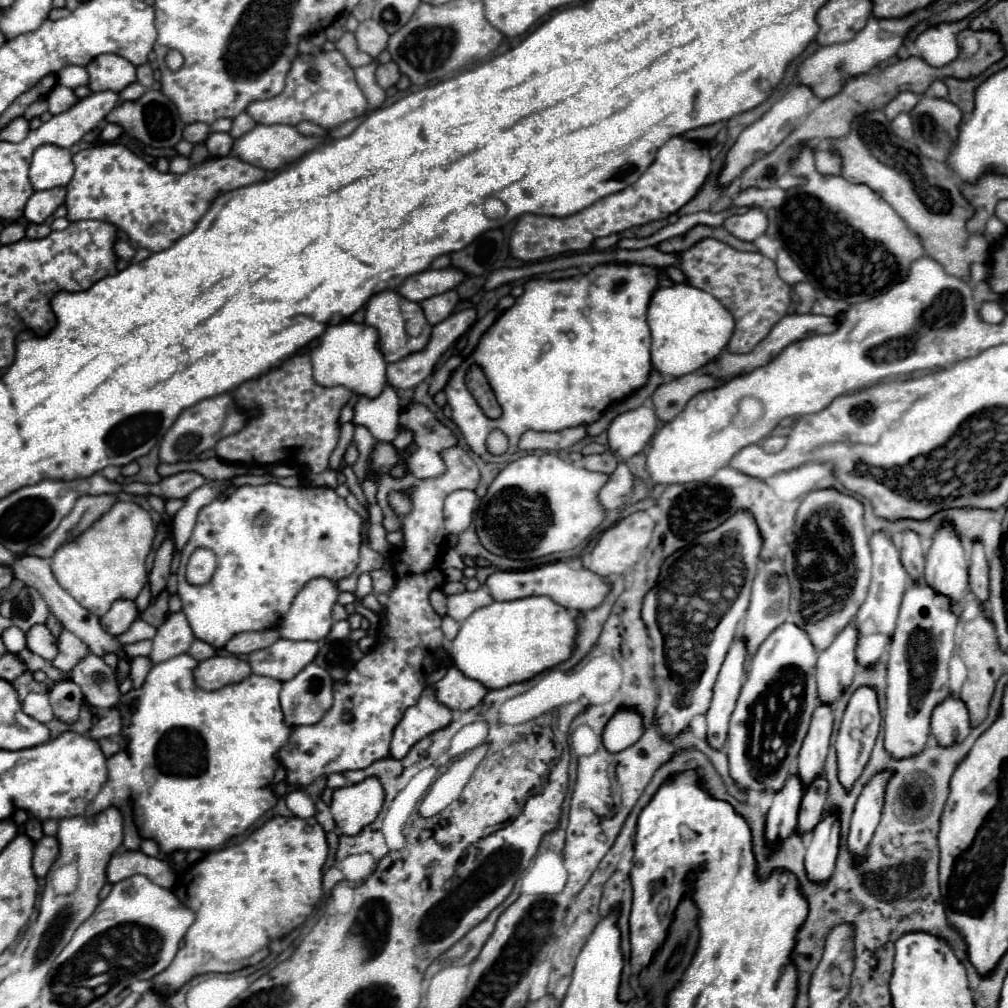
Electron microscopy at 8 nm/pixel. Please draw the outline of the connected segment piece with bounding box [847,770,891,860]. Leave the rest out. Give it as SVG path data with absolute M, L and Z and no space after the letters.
M883 770L877 772L861 790L857 804L855 804L855 812L851 818L851 830L847 836L847 844L849 850L857 856L857 860L865 858L865 850L867 844L879 824L881 818L881 810L885 804L885 786L891 778L891 770Z

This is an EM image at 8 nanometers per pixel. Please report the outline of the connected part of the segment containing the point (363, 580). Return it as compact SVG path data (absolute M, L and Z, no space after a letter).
M361 574L359 580L357 580L357 590L355 590L355 596L357 600L363 600L365 596L373 594L373 584L371 584L371 576L369 574Z

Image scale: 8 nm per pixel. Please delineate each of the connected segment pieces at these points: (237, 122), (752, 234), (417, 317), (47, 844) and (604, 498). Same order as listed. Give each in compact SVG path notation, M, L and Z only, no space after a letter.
M241 112L237 118L233 118L233 128L229 130L229 134L233 138L237 138L237 136L243 136L245 132L249 132L253 126L255 126L255 120L247 112Z
M751 208L745 214L733 214L733 216L729 216L723 222L723 226L733 236L737 236L739 240L753 242L757 236L765 234L765 230L767 230L767 216L759 208Z
M385 290L373 296L367 304L365 312L365 324L373 326L379 332L379 350L383 352L385 362L397 362L413 352L421 352L431 336L431 326L425 320L425 314L421 312L421 306L417 302L405 300L395 290Z
M43 836L33 850L33 872L37 878L45 878L45 874L49 872L53 860L57 858L59 852L59 844L57 838L53 836Z
M619 462L615 472L609 474L607 484L599 490L599 504L605 510L615 510L627 504L627 500L633 494L633 476L625 462Z

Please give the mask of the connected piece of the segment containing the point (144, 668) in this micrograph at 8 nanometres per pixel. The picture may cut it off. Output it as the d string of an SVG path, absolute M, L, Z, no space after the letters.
M137 656L137 658L131 662L131 676L133 676L135 688L141 686L141 682L145 680L149 668L151 668L151 660L149 660L147 656Z

